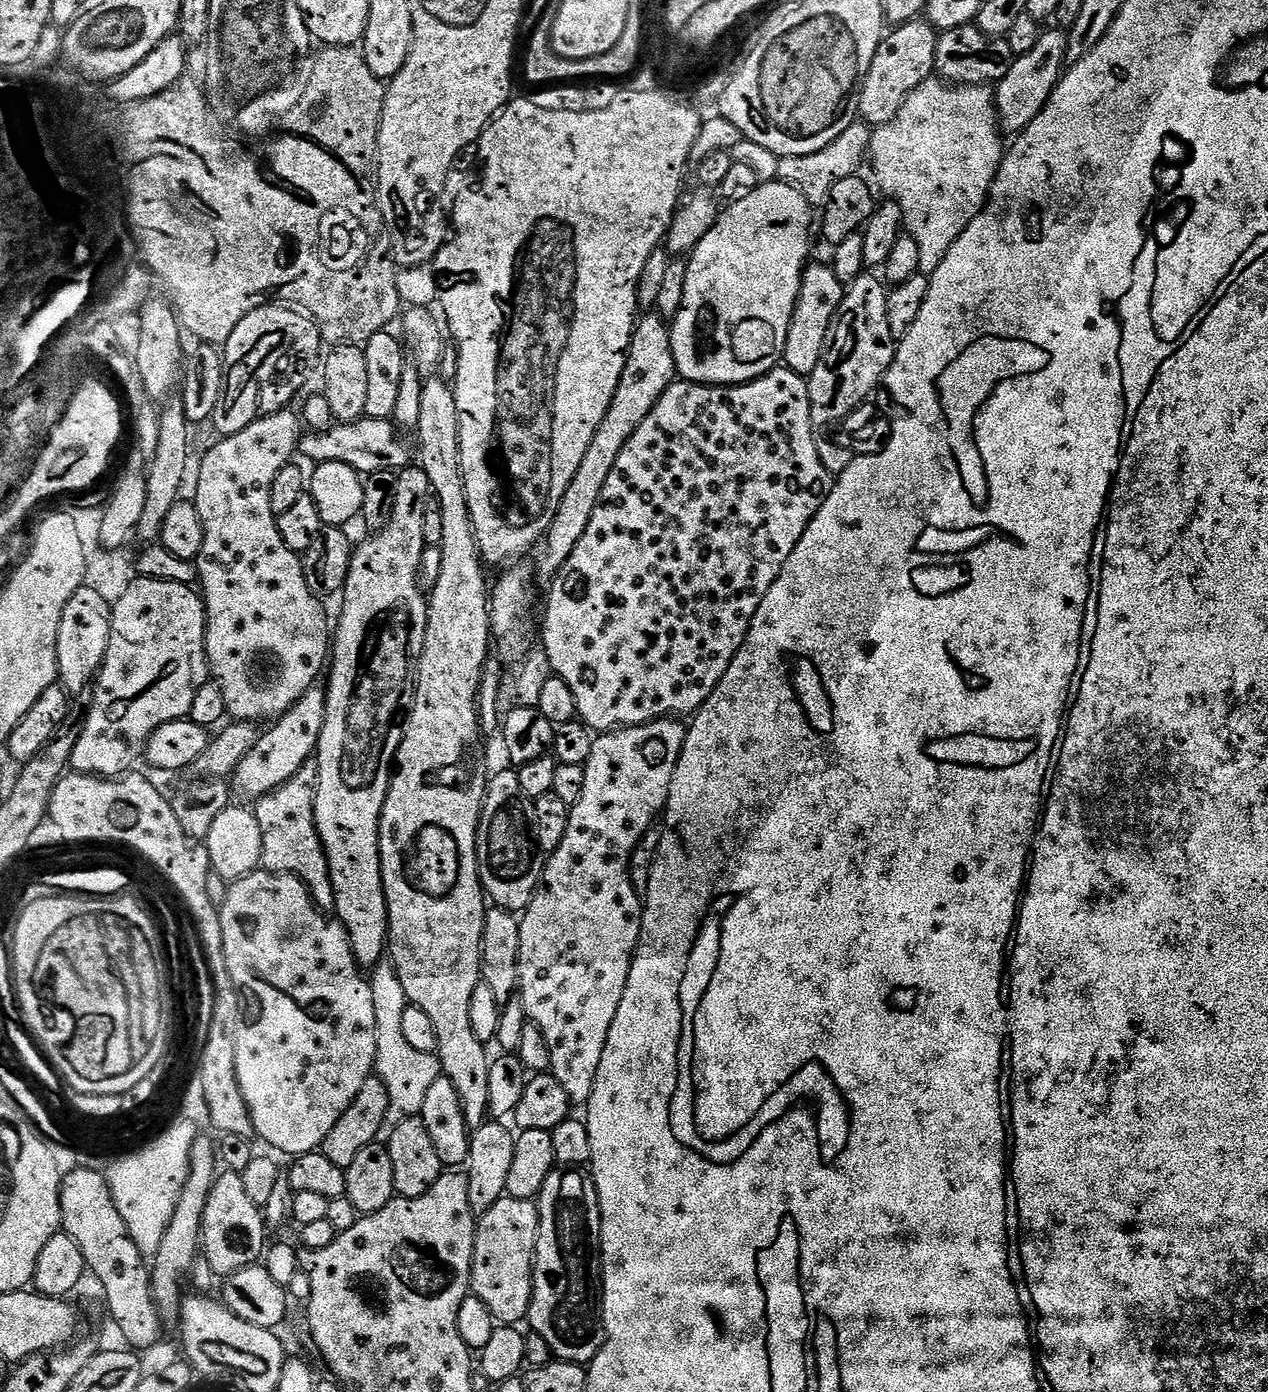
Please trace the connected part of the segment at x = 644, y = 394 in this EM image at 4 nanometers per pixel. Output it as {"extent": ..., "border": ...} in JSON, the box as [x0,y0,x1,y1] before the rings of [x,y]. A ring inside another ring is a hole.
{"extent":[538,311,677,585],"border":[[[649,311],[636,321],[626,366],[622,370],[618,390],[614,390],[614,402],[610,402],[610,410],[606,410],[606,418],[602,418],[602,426],[598,426],[594,442],[590,442],[582,463],[578,465],[578,474],[570,478],[570,486],[566,486],[566,494],[562,494],[558,514],[554,514],[554,522],[548,527],[548,534],[542,541],[539,549],[540,568],[538,564],[538,580],[541,585],[551,585],[570,554],[574,554],[574,546],[578,546],[582,534],[586,534],[586,526],[590,526],[590,518],[594,518],[594,506],[598,506],[598,498],[602,498],[606,478],[610,478],[614,471],[614,462],[618,462],[622,446],[626,446],[626,442],[634,438],[634,430],[638,430],[638,426],[646,422],[650,410],[658,406],[658,398],[662,398],[662,394],[666,394],[668,387],[676,383],[677,379],[669,321],[659,312]]]}

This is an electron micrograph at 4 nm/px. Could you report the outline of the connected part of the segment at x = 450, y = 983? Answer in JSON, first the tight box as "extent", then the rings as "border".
{"extent":[380,378,492,1129],"border":[[[443,378],[425,379],[423,381],[422,406],[419,409],[418,424],[414,436],[420,439],[420,452],[418,448],[418,466],[430,478],[430,486],[434,493],[434,499],[440,504],[442,510],[442,542],[439,544],[442,556],[442,570],[439,571],[437,584],[430,590],[428,596],[428,625],[426,626],[426,642],[422,650],[420,667],[416,670],[416,690],[412,697],[412,706],[408,709],[404,721],[404,737],[400,743],[400,749],[396,751],[396,763],[391,784],[388,785],[388,797],[382,810],[380,819],[380,869],[382,870],[382,882],[384,883],[384,897],[388,903],[388,947],[387,955],[390,963],[396,967],[398,978],[402,982],[402,990],[406,990],[406,998],[409,1005],[425,1014],[434,1021],[434,1030],[438,1034],[438,1050],[436,1055],[440,1057],[440,1071],[454,1082],[454,1090],[458,1090],[458,1098],[462,1102],[464,1117],[469,1129],[480,1128],[489,1119],[488,1099],[490,1098],[490,1063],[489,1049],[478,1037],[474,1035],[474,1026],[470,1026],[470,998],[474,998],[474,990],[482,983],[480,974],[480,943],[484,933],[484,913],[486,911],[486,893],[480,884],[480,869],[476,866],[476,839],[478,838],[478,826],[480,815],[484,809],[484,795],[488,789],[490,772],[484,769],[484,748],[480,745],[482,729],[480,727],[480,679],[484,673],[484,665],[490,659],[488,644],[492,640],[492,618],[490,615],[490,580],[484,577],[486,565],[480,554],[480,547],[476,541],[476,531],[470,518],[470,506],[466,502],[466,486],[462,478],[462,466],[460,465],[460,427],[458,426],[458,402],[453,385]]]}

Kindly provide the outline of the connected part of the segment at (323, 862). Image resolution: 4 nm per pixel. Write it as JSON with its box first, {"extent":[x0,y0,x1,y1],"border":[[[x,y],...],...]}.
{"extent":[254,762,336,914],"border":[[[309,762],[280,788],[255,801],[254,811],[258,826],[262,826],[263,871],[283,876],[296,876],[305,886],[317,908],[325,914],[336,911],[334,882],[330,882],[330,866],[316,829],[316,774],[315,763]]]}

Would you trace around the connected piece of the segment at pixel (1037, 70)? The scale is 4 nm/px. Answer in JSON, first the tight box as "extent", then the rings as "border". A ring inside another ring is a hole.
{"extent":[994,26,1067,134],"border":[[[1052,26],[1049,32],[1048,30],[1041,31],[1040,37],[1029,53],[1013,59],[1006,78],[1002,78],[994,88],[996,113],[1000,115],[1000,127],[1005,133],[1018,134],[1026,126],[1030,126],[1030,122],[1034,122],[1034,118],[1038,118],[1038,114],[1044,109],[1050,94],[1056,88],[1056,83],[1060,81],[1066,71],[1067,45],[1067,31]]]}

